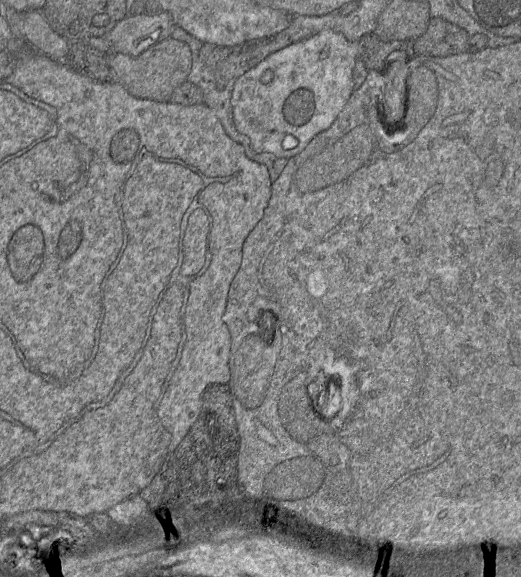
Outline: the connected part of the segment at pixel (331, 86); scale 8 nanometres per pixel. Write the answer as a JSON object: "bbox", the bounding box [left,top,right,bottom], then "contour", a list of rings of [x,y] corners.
{"bbox":[231,29,359,159],"contour":[[[331,29],[271,53],[241,75],[233,86],[231,106],[237,130],[250,139],[256,152],[270,152],[287,159],[299,154],[316,135],[333,124],[344,108],[354,91],[353,69],[359,57],[358,43]]]}

